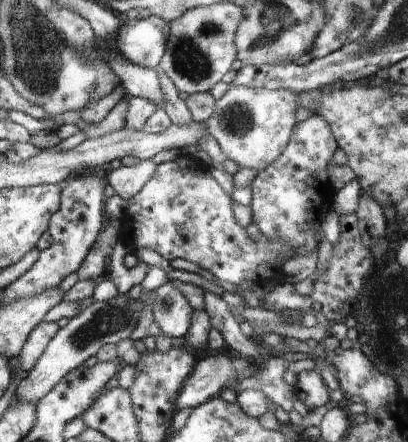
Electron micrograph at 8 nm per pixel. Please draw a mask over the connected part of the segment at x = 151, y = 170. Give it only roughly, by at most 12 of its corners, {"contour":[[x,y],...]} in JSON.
{"contour":[[151,159],[114,169],[106,178],[123,199],[155,173]]}

